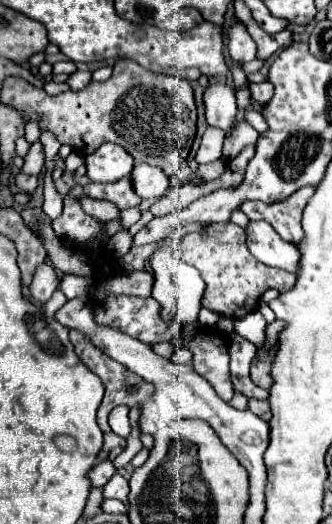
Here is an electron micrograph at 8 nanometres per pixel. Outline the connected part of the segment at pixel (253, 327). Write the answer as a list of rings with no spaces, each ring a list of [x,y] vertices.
[[[253,312],[241,320],[235,320],[235,334],[247,338],[257,348],[263,348],[263,344],[265,344],[265,322],[261,322],[261,312]]]

